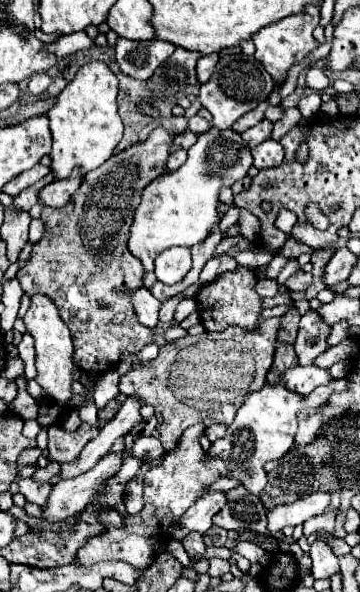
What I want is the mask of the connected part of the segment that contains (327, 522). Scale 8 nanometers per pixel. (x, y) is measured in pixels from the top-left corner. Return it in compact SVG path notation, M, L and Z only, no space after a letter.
M333 511L331 513L321 513L321 515L315 515L315 517L311 517L303 523L303 535L309 537L315 531L333 533L333 525L335 525L335 513Z

